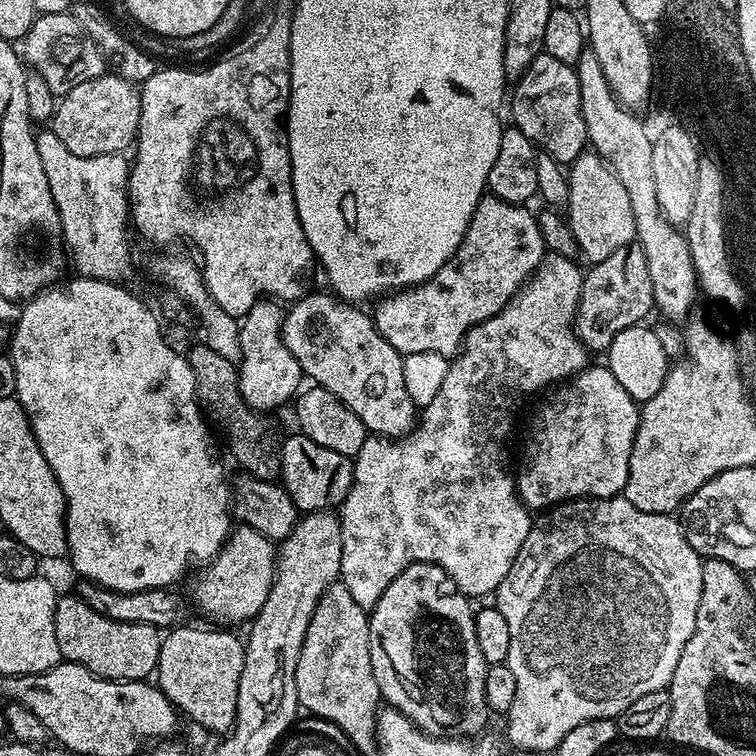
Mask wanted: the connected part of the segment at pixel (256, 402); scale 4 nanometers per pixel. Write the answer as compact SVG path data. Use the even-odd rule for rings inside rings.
M265 298L254 302L244 316L239 317L240 359L238 371L242 398L253 412L271 413L271 408L280 408L301 391L302 373L298 358L290 354L286 342L280 337L285 309L275 299Z

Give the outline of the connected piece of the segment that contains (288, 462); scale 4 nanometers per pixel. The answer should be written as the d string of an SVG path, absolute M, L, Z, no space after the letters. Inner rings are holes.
M303 434L295 435L284 436L279 441L279 483L290 494L301 513L323 512L343 505L352 485L352 460L338 454L338 450L318 446L318 442L306 438Z

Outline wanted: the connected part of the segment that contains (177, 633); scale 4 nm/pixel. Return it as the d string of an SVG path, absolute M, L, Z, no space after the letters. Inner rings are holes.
M177 626L161 639L160 653L154 673L155 683L164 697L181 713L184 712L196 724L212 732L224 734L231 729L238 710L238 678L242 678L244 661L244 640L236 637L232 630L215 632L212 628L184 628Z

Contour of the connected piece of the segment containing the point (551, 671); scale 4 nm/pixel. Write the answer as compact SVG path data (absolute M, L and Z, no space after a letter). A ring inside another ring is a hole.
M622 494L601 500L565 500L563 504L537 515L530 534L526 534L526 542L522 542L522 550L518 550L510 566L510 574L506 574L494 593L494 607L500 611L502 618L506 618L506 626L510 630L506 663L514 673L518 689L518 694L514 694L514 706L510 706L506 713L509 742L524 752L555 753L558 742L562 742L562 738L566 738L574 726L582 726L582 722L591 720L613 719L620 716L622 710L630 706L630 702L642 698L642 694L654 694L654 690L667 689L674 674L674 666L678 666L678 658L682 658L682 650L690 634L694 634L698 602L702 598L703 565L704 560L696 553L694 546L686 542L684 529L675 515L650 514L646 510L638 510L638 506L634 506Z

